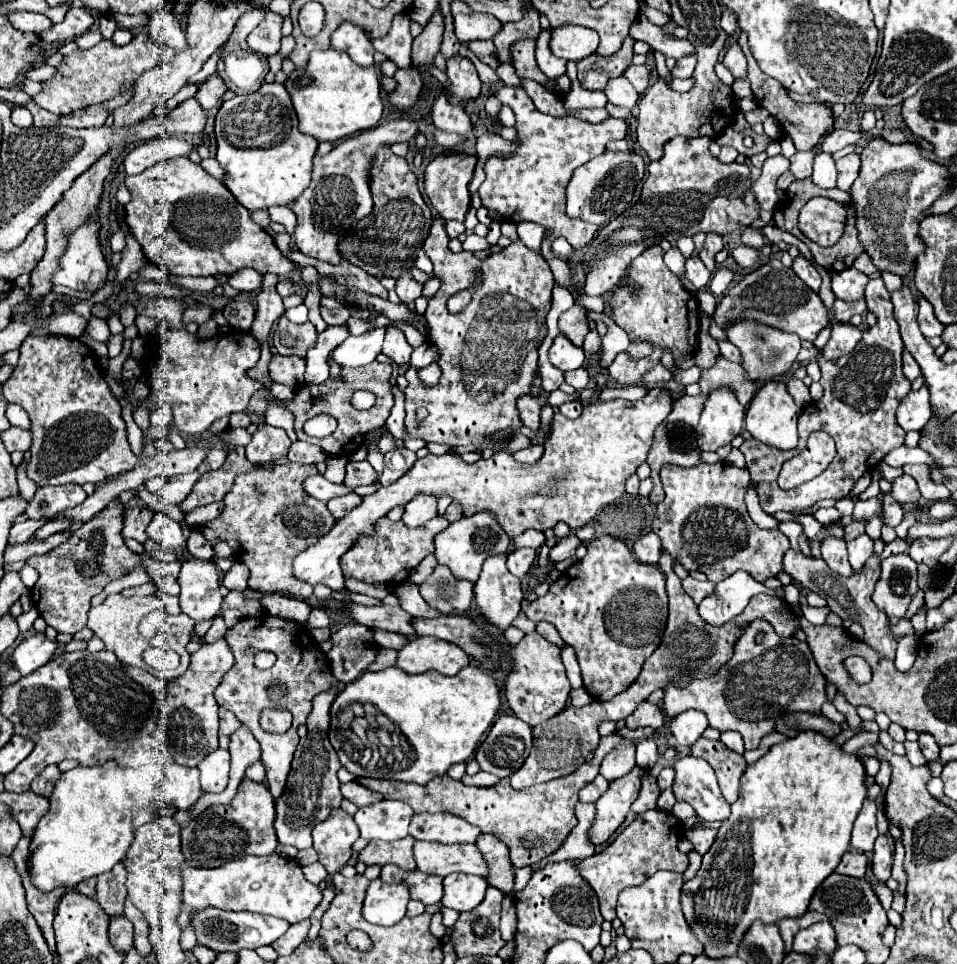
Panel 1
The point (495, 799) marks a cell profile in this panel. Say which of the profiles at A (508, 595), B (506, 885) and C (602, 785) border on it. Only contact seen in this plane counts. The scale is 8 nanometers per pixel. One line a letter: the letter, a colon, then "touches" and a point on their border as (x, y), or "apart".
A: apart
B: touches (504, 844)
C: touches (586, 784)

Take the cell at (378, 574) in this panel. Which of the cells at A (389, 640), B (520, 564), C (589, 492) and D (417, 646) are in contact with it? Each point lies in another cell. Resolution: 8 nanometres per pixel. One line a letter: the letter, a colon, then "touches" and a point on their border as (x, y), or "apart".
A: apart
B: apart
C: touches (362, 539)
D: apart

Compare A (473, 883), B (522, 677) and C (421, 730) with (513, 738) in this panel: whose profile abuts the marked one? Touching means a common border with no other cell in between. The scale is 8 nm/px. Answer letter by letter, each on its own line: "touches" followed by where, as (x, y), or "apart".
A: apart
B: touches (522, 720)
C: touches (493, 721)

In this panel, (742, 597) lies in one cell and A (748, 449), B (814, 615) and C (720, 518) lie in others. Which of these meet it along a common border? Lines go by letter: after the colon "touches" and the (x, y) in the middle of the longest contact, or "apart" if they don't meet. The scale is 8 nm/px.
A: apart
B: apart
C: touches (746, 572)

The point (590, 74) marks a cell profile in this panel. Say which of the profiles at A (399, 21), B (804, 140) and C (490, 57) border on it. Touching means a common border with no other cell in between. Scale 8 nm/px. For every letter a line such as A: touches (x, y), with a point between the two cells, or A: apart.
A: apart
B: apart
C: apart

